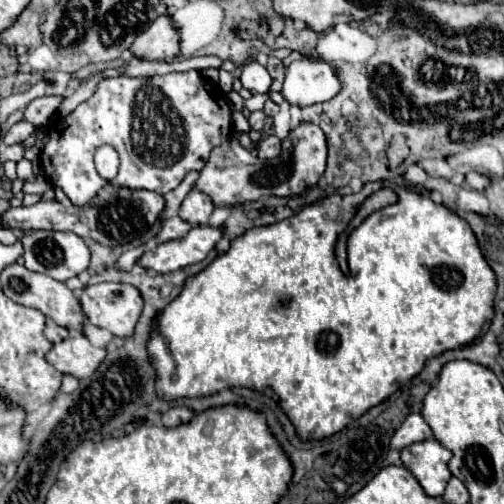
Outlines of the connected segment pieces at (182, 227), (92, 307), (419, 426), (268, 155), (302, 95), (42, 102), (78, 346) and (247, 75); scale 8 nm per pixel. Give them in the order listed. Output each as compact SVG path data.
M170 217L164 221L162 231L158 233L158 241L170 241L170 239L180 239L184 237L194 225L190 225L188 221L182 221L180 217Z
M98 283L98 285L86 285L80 295L82 309L86 313L86 319L102 329L112 331L116 337L132 337L134 327L138 323L138 317L142 315L144 299L140 291L134 285L126 283Z
M412 413L412 415L406 417L402 427L394 433L390 447L392 449L404 449L412 443L426 441L426 439L432 439L432 437L434 437L434 433L432 433L430 425L424 421L424 417L420 413Z
M268 135L258 143L260 159L274 159L278 153L280 153L280 139L276 135Z
M300 57L286 69L282 95L290 105L314 105L336 97L342 81L336 69L318 57Z
M56 95L34 99L34 101L26 107L24 119L30 121L32 125L42 125L44 121L48 121L48 117L52 117L52 115L58 111L60 103L62 103L62 97L56 97Z
M84 335L60 341L46 353L50 365L54 365L60 373L72 375L76 379L90 377L104 361L104 357L106 349L94 347Z
M252 61L244 67L242 75L240 75L240 81L242 85L252 93L252 95L258 95L258 93L268 93L270 91L270 85L272 85L272 77L270 73L266 71L264 65L260 65L258 61Z

